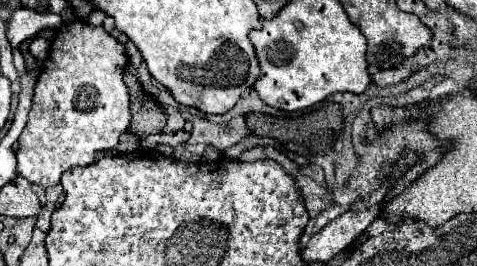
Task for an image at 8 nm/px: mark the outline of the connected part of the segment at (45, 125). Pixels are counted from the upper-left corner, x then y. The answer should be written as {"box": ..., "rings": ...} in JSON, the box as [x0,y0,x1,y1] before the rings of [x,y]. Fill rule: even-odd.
{"box":[16,20,130,186],"rings":[[[76,20],[64,24],[58,30],[58,36],[50,48],[50,54],[36,84],[34,106],[30,110],[28,124],[18,138],[16,168],[24,178],[28,178],[32,184],[54,186],[60,182],[62,172],[76,166],[88,166],[96,160],[98,150],[112,150],[118,144],[120,134],[126,132],[130,124],[130,96],[128,86],[122,80],[126,64],[128,58],[124,54],[124,48],[112,34],[104,32],[102,26],[94,28],[88,26],[84,20]]]}

